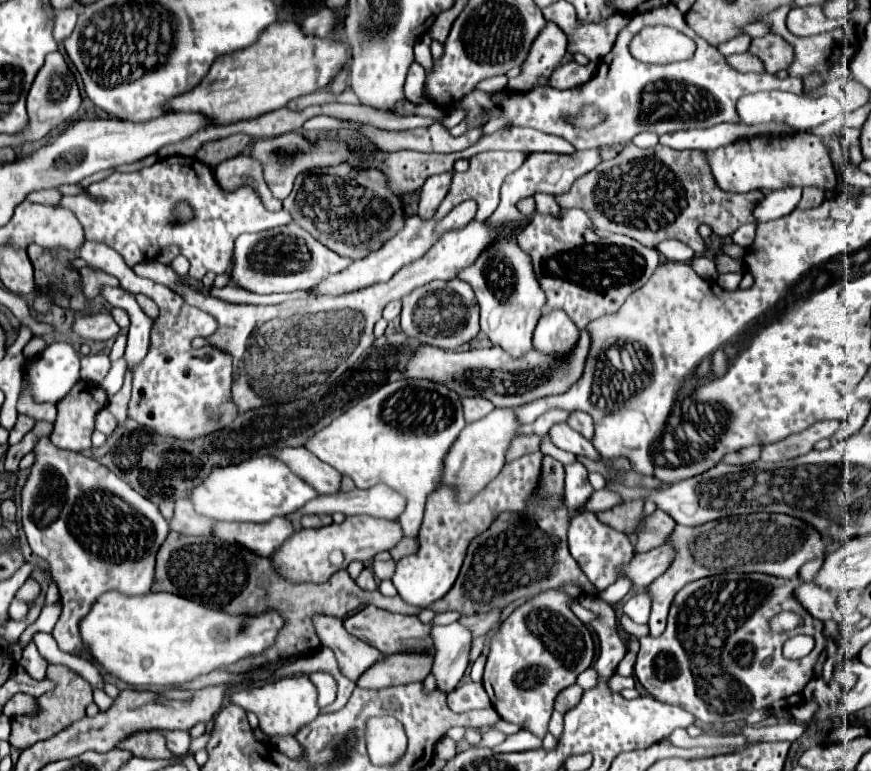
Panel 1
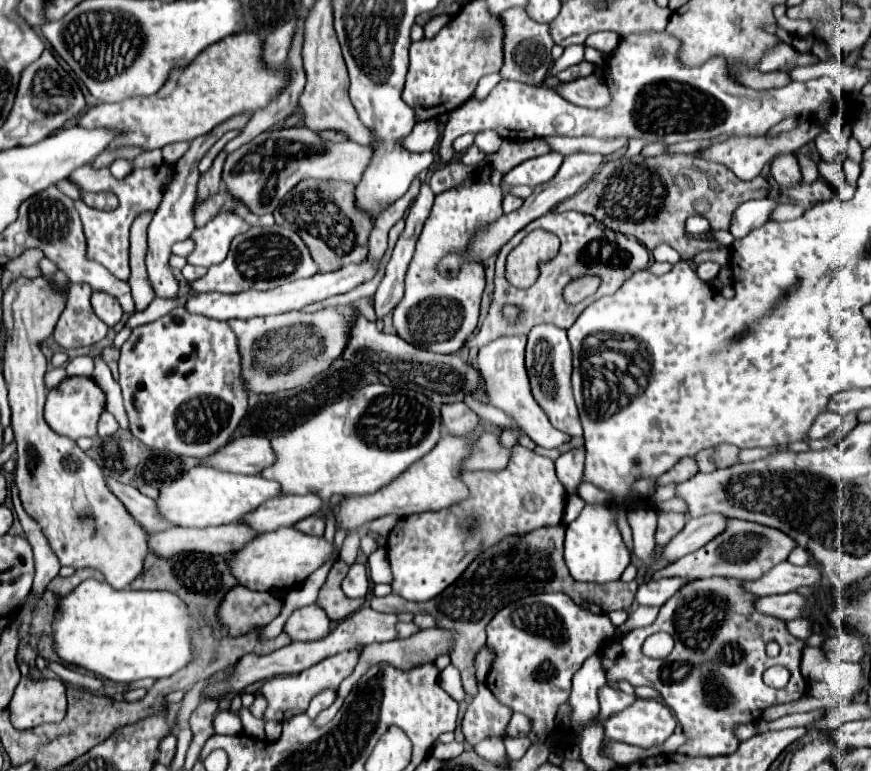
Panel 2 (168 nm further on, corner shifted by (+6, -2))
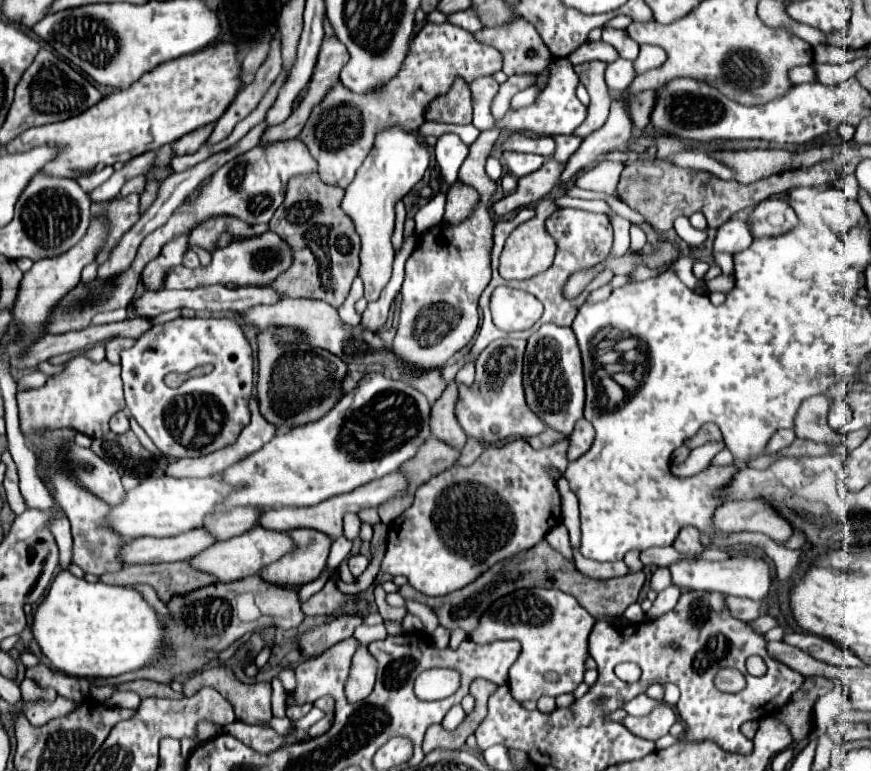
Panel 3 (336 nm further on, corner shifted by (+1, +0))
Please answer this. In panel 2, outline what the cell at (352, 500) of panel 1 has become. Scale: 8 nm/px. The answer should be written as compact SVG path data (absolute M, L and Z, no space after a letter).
M312 493L282 495L278 499L266 501L256 511L242 517L242 521L260 533L266 533L266 531L276 531L280 527L292 527L300 519L320 513L324 505L326 503L318 495L312 495Z

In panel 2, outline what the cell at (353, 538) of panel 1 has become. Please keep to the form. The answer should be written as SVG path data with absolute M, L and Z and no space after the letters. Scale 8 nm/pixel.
M280 527L272 533L262 533L260 539L254 539L244 549L232 557L232 573L238 583L252 591L272 591L272 589L294 589L296 583L304 583L316 569L328 561L336 561L338 553L334 543L324 537L306 535L296 531L296 527Z

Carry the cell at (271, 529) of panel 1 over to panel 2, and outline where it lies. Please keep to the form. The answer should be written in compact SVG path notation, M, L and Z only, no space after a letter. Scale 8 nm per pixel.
M230 523L220 527L174 527L152 535L148 545L160 557L170 557L180 551L202 551L210 555L230 555L240 551L252 539L258 537L258 531L246 523Z

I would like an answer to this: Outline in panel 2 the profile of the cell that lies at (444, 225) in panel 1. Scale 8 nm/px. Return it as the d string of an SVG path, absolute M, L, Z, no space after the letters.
M468 179L460 187L436 195L430 217L416 243L414 259L406 273L404 299L394 309L396 333L422 349L434 353L456 353L478 325L480 299L486 285L482 265L464 265L458 277L446 279L436 273L436 263L450 251L464 251L480 225L492 223L502 215L500 187L480 179Z

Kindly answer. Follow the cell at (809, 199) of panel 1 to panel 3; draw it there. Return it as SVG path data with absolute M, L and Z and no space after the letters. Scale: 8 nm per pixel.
M765 199L747 217L753 239L775 237L791 231L799 219L785 199Z

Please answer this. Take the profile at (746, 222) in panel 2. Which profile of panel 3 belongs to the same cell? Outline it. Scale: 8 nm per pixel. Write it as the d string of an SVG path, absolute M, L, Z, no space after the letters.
M729 219L717 229L713 241L713 253L729 253L737 255L741 249L747 249L753 243L749 225L745 219Z

